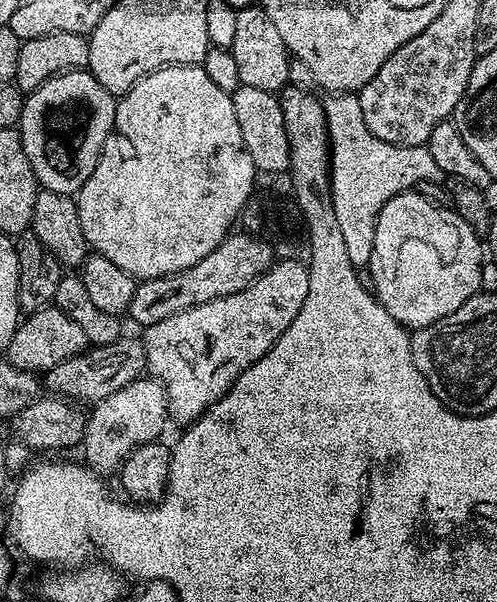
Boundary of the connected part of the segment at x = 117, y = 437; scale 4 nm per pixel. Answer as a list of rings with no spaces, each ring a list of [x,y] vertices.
[[[140,378],[129,382],[129,386],[121,386],[117,394],[109,394],[109,398],[90,409],[83,431],[82,459],[86,467],[96,474],[114,473],[134,448],[156,443],[162,437],[159,435],[166,424],[169,424],[167,395],[162,384],[154,378]]]

